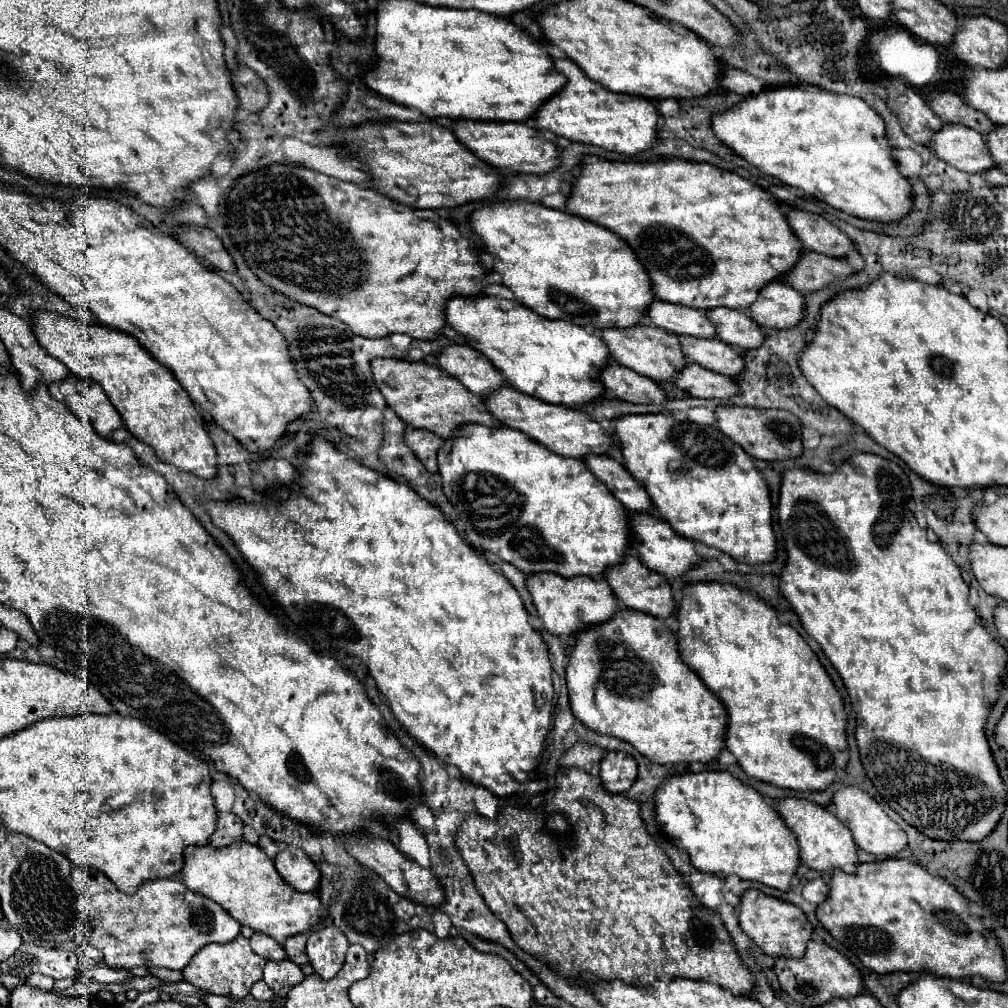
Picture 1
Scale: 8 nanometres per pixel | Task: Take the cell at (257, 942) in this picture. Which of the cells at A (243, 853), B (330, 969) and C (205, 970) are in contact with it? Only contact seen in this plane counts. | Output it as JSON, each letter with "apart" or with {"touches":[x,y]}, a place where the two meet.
{"A":{"touches":[269,936]},"B":"apart","C":{"touches":[254,951]}}

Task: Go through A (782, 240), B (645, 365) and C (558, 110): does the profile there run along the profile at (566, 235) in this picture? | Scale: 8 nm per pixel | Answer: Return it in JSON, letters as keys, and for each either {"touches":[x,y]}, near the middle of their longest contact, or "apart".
{"A":{"touches":[623,240]},"B":{"touches":[620,327]},"C":"apart"}

